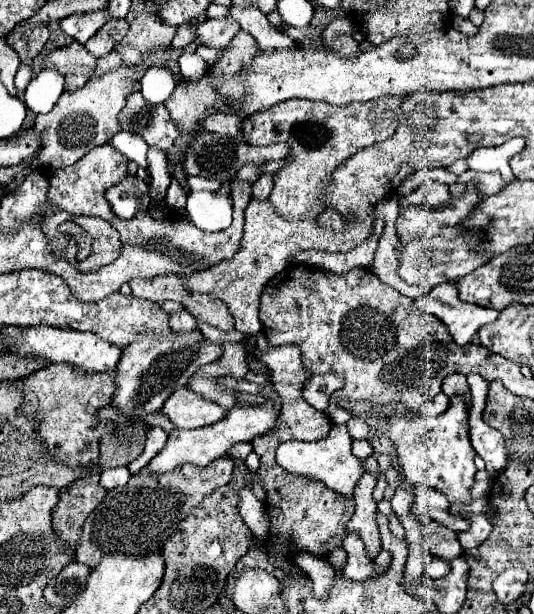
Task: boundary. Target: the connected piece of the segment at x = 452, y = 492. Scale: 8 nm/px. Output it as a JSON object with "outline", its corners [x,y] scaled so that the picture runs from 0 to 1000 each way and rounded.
{"outline":[[[846,647],[843,663],[835,673],[820,679],[749,679],[749,682],[715,682],[719,705],[730,712],[749,764],[779,793],[801,790],[835,806],[839,819],[865,819],[880,822],[880,796],[888,790],[888,744],[891,735],[884,731],[876,712],[876,666],[861,647]]]}

